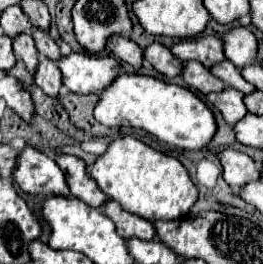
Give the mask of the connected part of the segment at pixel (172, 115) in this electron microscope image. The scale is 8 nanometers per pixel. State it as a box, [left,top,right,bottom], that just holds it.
[95,73,217,151]

